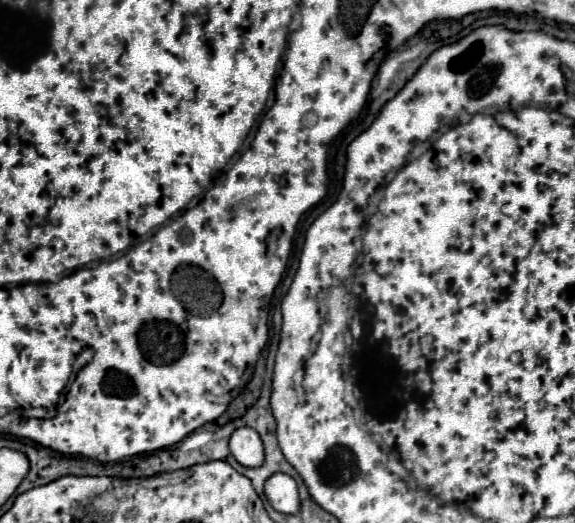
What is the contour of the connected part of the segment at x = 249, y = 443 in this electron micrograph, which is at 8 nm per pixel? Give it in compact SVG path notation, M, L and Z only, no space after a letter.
M248 426L236 428L232 432L232 436L230 436L230 452L242 466L256 468L256 466L260 466L264 462L262 440L260 440L258 432L254 428L248 428Z

